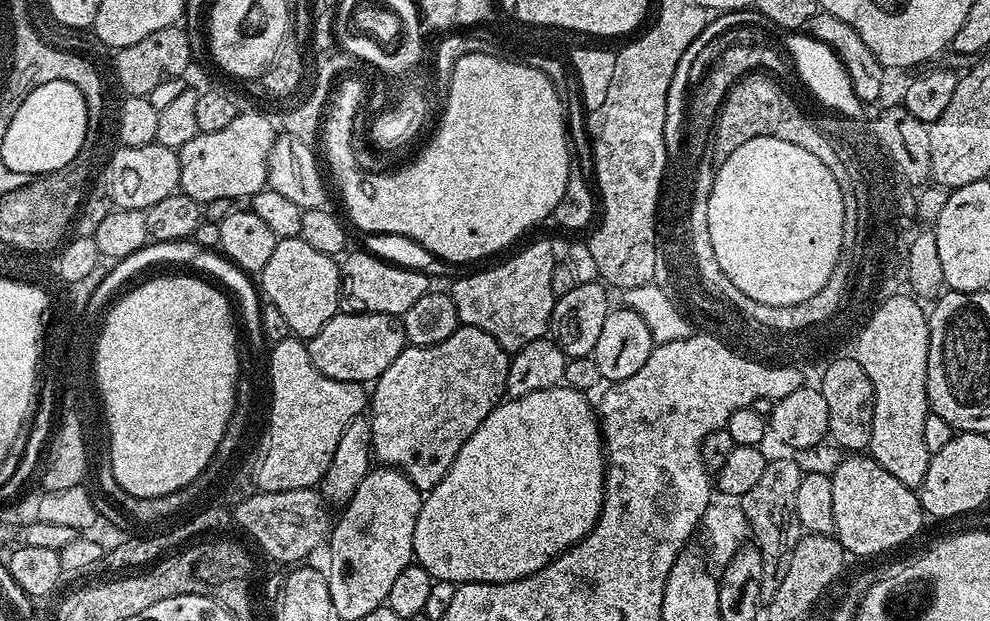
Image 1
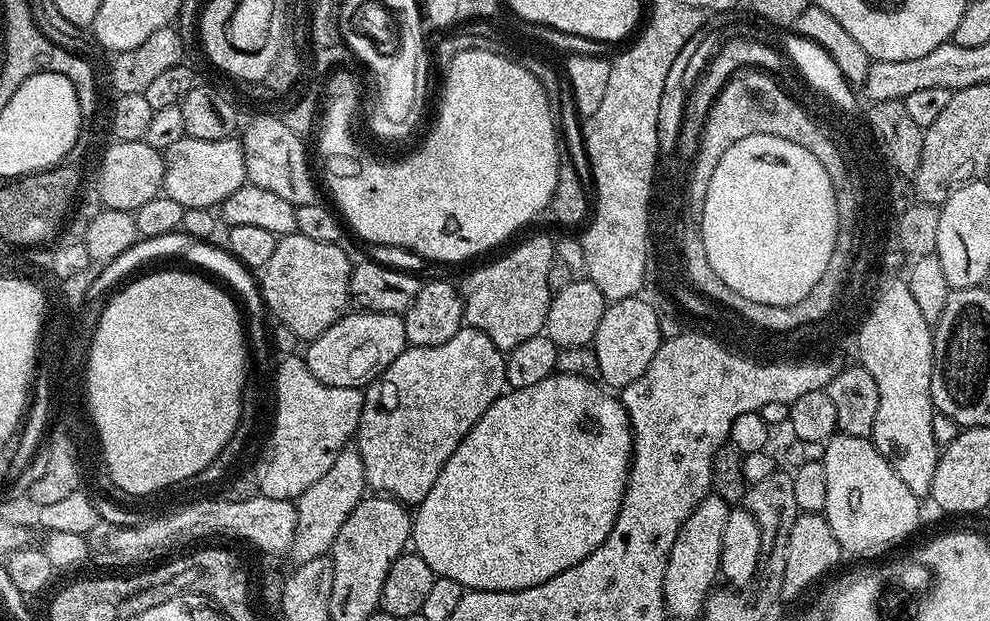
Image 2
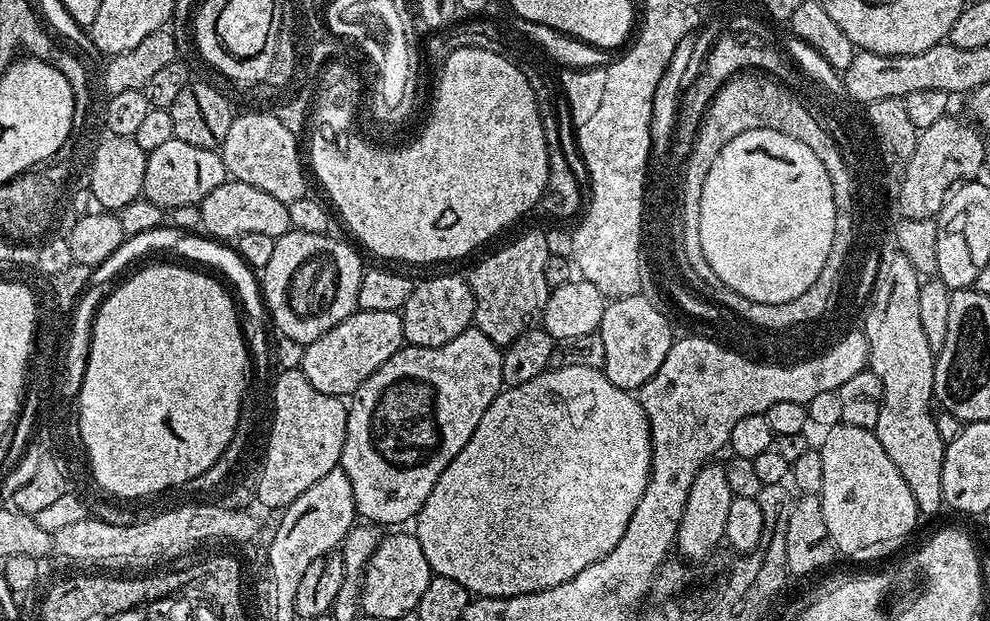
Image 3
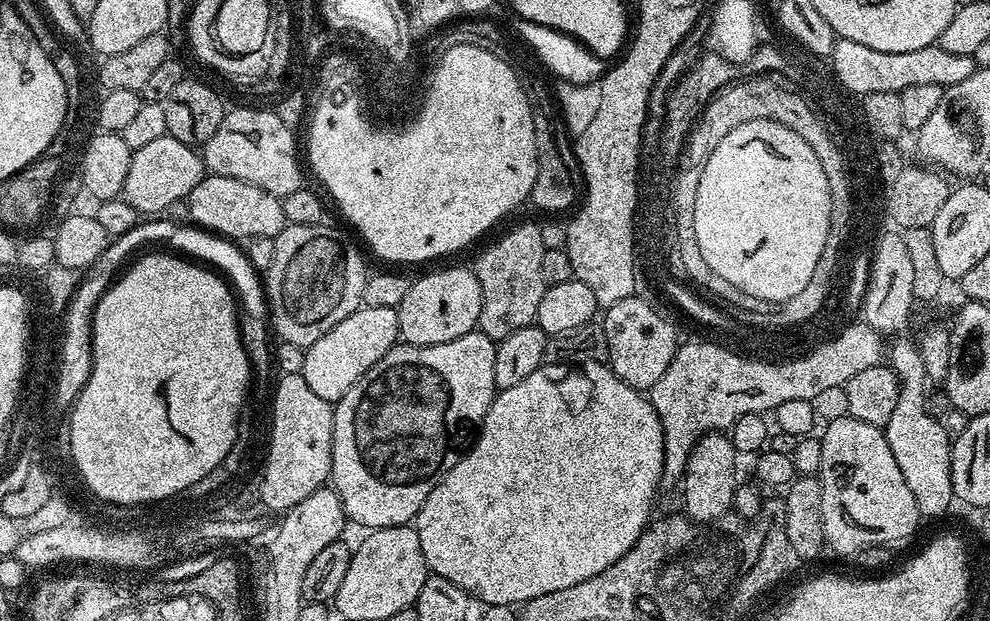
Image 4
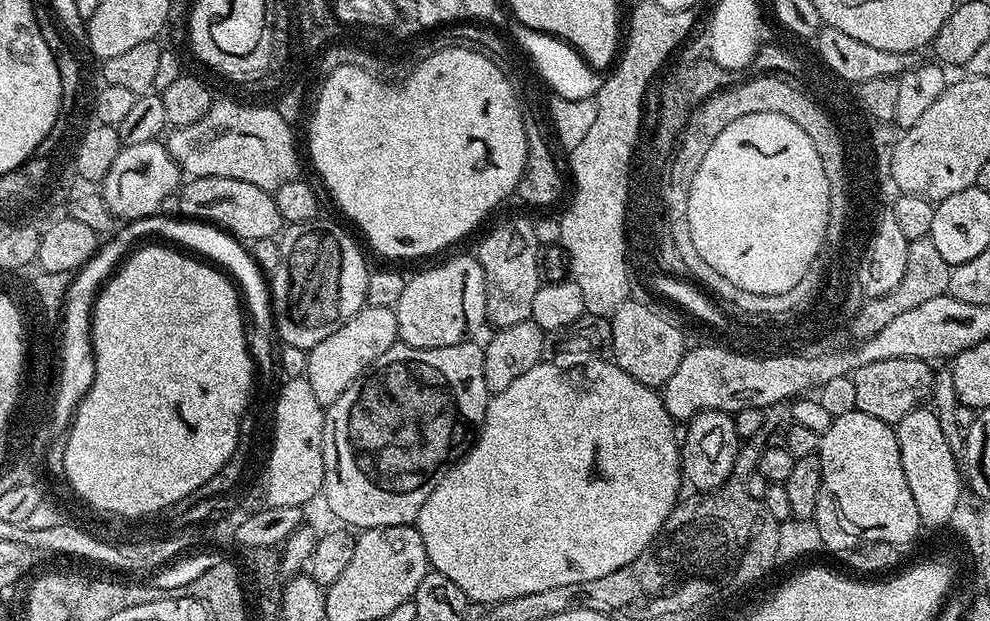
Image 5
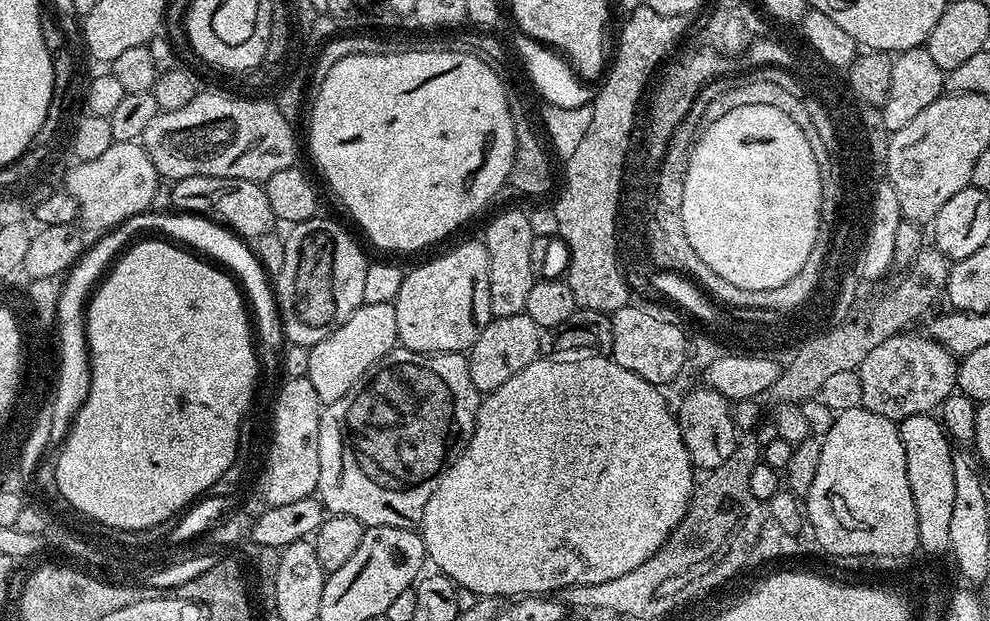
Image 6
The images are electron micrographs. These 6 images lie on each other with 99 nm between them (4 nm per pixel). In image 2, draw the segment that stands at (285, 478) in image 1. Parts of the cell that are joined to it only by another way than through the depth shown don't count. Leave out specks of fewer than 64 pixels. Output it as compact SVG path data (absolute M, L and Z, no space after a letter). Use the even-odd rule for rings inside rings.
M288 354L276 364L280 369L280 417L276 419L276 440L272 440L267 464L260 466L264 471L264 490L260 495L266 498L295 501L334 463L334 458L342 449L349 447L360 425L360 415L364 405L364 394L359 388L346 386L326 386L310 374L308 365L296 354Z

